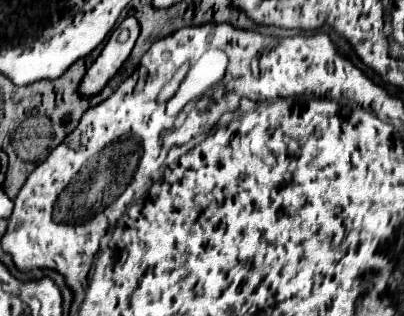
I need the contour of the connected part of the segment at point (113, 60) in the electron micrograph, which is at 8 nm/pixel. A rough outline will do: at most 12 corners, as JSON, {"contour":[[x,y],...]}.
{"contour":[[126,17],[88,67],[78,95],[98,95],[120,71],[140,27]]}

